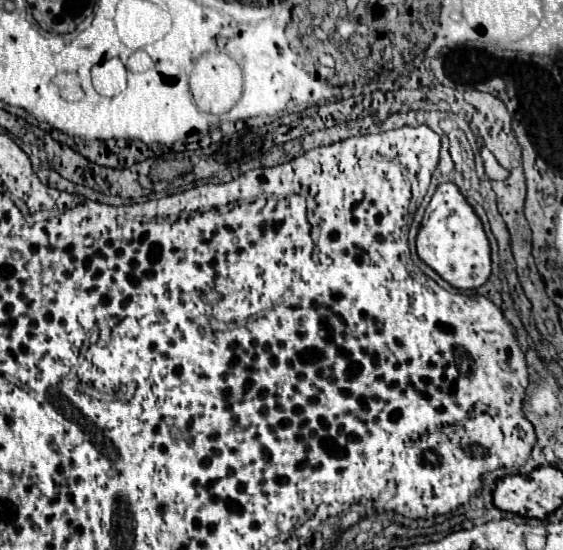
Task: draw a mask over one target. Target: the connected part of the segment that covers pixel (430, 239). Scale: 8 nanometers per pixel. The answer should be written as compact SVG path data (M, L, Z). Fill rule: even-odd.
M454 183L438 185L416 237L418 257L456 289L476 289L490 277L490 245L482 223Z

